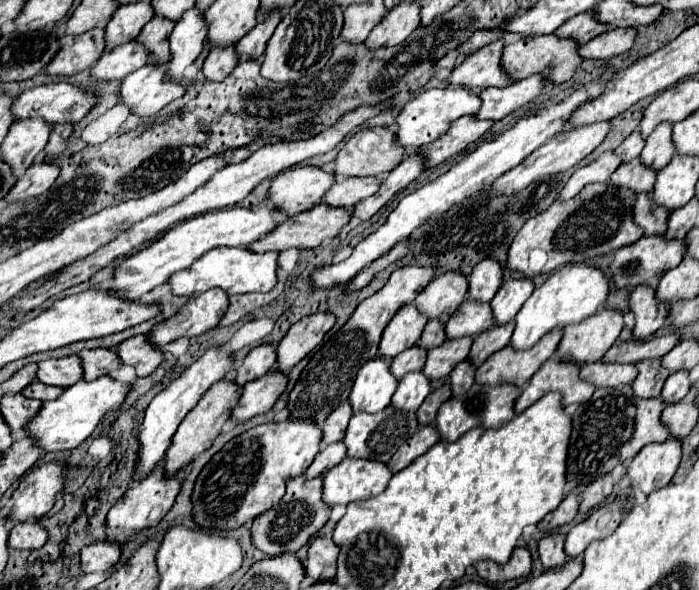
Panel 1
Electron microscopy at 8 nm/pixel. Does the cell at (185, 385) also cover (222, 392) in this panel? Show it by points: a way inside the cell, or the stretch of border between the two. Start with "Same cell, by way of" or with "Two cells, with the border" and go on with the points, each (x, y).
Two cells, with the border (172, 438), (178, 426), (186, 417), (186, 414), (194, 406), (198, 405), (202, 396), (215, 383), (225, 379)

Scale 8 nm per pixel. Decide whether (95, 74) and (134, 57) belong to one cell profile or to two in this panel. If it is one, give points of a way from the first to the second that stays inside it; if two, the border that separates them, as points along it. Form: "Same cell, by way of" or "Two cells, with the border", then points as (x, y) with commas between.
Same cell, by way of (115, 60)

